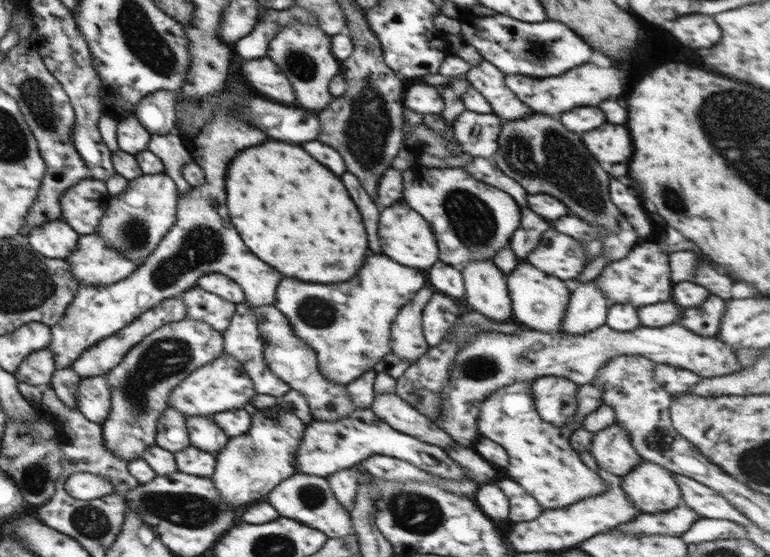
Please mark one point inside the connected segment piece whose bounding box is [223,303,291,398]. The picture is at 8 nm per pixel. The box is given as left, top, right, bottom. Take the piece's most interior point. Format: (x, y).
(242, 340)

